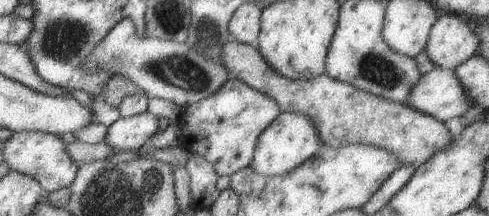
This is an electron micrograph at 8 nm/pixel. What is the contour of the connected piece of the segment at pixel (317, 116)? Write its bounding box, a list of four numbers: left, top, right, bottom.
[220,39,453,165]

